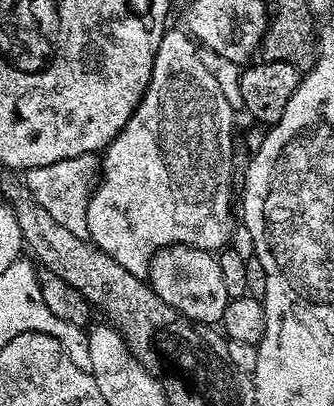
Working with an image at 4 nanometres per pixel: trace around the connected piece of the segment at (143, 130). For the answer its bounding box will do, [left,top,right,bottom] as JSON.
[87,29,237,279]

